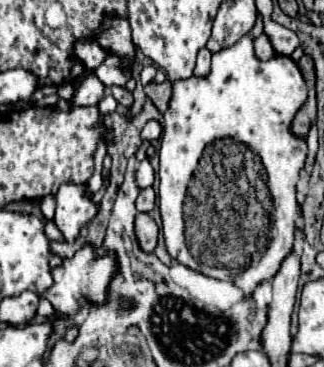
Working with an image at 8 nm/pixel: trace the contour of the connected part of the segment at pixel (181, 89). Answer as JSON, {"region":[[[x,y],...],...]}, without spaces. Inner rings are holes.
{"region":[[[242,36],[234,46],[224,48],[216,54],[212,54],[212,72],[206,78],[186,78],[180,82],[174,82],[174,92],[168,110],[164,112],[164,134],[160,142],[160,216],[162,216],[162,232],[164,232],[164,244],[168,254],[178,260],[180,264],[186,264],[190,270],[196,270],[208,278],[216,280],[232,280],[246,298],[252,296],[258,284],[268,282],[276,276],[280,270],[282,260],[292,252],[294,234],[296,234],[296,218],[298,218],[298,200],[296,200],[296,184],[300,170],[306,160],[306,142],[298,140],[290,134],[290,122],[294,120],[296,112],[306,102],[306,82],[300,74],[300,68],[296,62],[288,56],[274,56],[268,62],[262,62],[252,52],[252,36]],[[232,138],[254,150],[264,168],[266,168],[266,184],[272,198],[270,214],[264,216],[266,222],[252,222],[248,226],[248,240],[220,240],[220,252],[202,252],[202,262],[196,260],[188,246],[184,236],[184,198],[188,190],[188,182],[192,180],[192,174],[198,168],[198,162],[208,146],[212,146],[216,140]]]}

